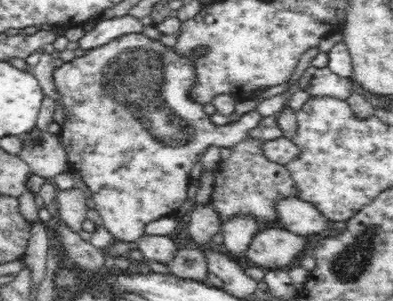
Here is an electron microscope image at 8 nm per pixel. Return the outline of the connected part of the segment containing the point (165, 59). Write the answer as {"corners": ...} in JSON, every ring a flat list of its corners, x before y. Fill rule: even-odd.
{"corners":[[142,33,124,34,117,40,112,40,106,46,88,50,83,56,75,57,70,62,61,62,52,72,56,90,60,92,61,105,63,106,64,120,59,131,59,137,64,146,70,169,80,179,82,187,87,191,91,207,98,211,102,218,103,226,120,242,135,242,140,236,145,235,145,227,150,222,162,220,162,218,176,216,180,206,187,200,188,186,192,184,190,172,194,165,200,161,210,145,220,145,232,149,235,144,248,138,248,132,256,128,262,122,262,115,256,111,246,112,238,122,226,125,216,125,210,121,209,116,204,112,203,105,194,102,189,95,189,90,195,81,193,64,178,56,173,48,164,45,159,39,152,40]]}

